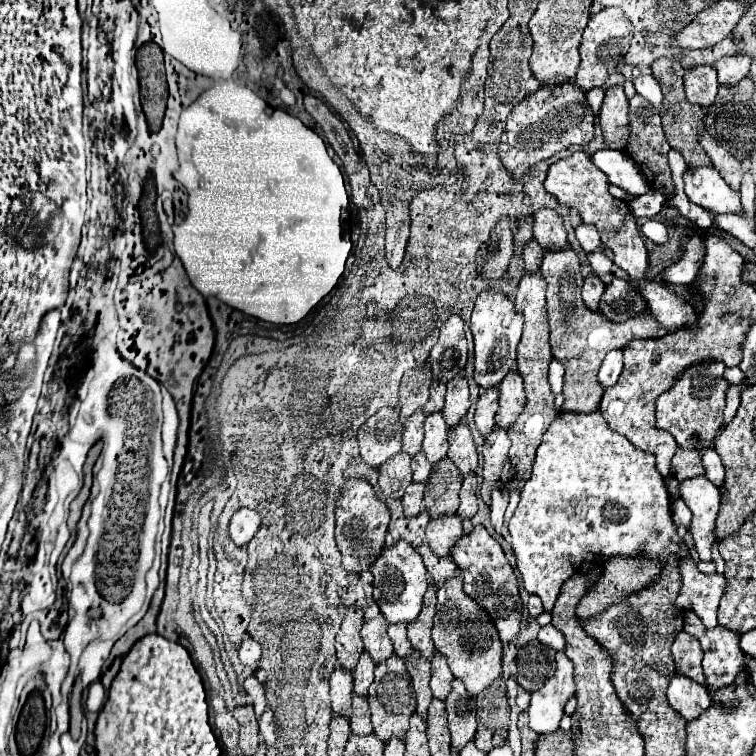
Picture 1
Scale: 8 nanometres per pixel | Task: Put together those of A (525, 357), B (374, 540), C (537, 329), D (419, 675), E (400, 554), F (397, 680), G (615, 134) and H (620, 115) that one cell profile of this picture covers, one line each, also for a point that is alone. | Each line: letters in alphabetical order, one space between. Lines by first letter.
A C
B
D
E
F
G H

